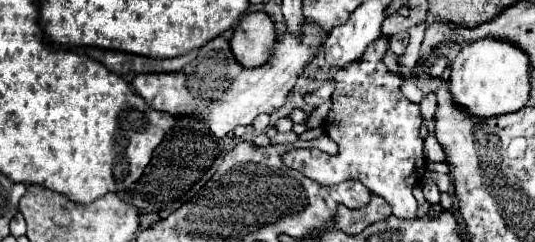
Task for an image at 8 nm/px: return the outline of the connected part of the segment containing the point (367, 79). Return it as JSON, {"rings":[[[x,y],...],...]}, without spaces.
{"rings":[[[378,38],[358,64],[350,64],[334,74],[336,90],[332,94],[332,110],[326,118],[326,132],[338,144],[340,152],[330,156],[322,150],[292,150],[284,154],[286,164],[314,182],[334,186],[346,180],[360,180],[370,192],[380,194],[398,218],[414,218],[418,202],[412,196],[412,188],[426,174],[424,160],[424,140],[420,138],[423,118],[420,106],[402,96],[402,78],[386,68],[382,56],[386,52],[388,40]]]}

